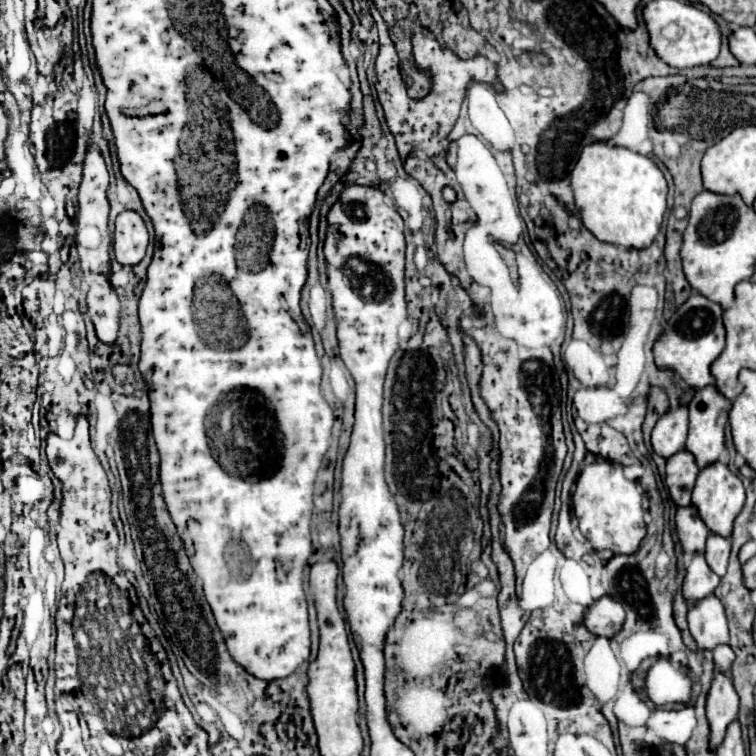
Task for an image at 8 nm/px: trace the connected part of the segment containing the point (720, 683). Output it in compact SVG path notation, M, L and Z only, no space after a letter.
M716 672L712 688L708 692L706 716L712 730L712 748L724 740L726 726L738 716L738 694L728 672Z

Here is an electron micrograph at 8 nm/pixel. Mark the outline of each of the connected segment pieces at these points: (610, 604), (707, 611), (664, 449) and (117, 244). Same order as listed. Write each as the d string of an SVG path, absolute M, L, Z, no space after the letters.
M604 596L586 610L584 624L594 636L612 638L622 630L624 618L626 618L624 608L612 596Z
M714 594L690 604L688 626L698 648L712 650L714 646L726 644L730 640L724 604Z
M678 404L666 412L652 430L652 448L662 458L668 458L684 448L688 436L688 406Z
M124 210L116 218L116 234L114 234L114 254L122 266L138 264L148 246L148 230L144 220L134 210Z

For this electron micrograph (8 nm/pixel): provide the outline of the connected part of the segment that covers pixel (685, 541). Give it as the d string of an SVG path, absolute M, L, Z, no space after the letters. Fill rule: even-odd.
M682 506L676 512L676 532L684 552L704 552L708 528L694 506Z

